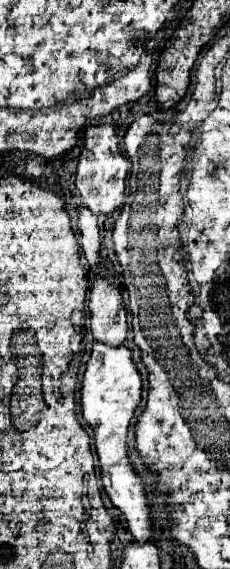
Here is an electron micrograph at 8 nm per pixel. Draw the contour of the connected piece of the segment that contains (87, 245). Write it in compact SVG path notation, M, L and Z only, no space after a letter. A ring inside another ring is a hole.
M77 206L77 214L79 214L79 234L81 234L81 248L85 252L87 262L91 264L91 270L99 272L95 266L99 262L99 248L101 248L101 240L99 240L99 226L97 226L97 216L87 210L87 206Z

